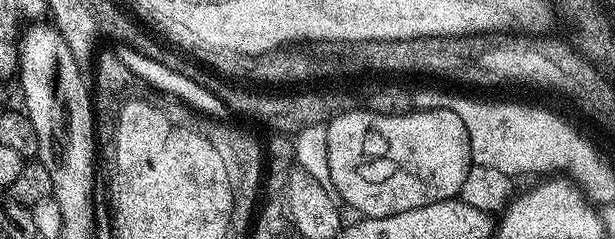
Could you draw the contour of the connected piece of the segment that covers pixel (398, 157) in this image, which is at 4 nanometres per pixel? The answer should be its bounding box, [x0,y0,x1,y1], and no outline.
[328,108,472,218]

